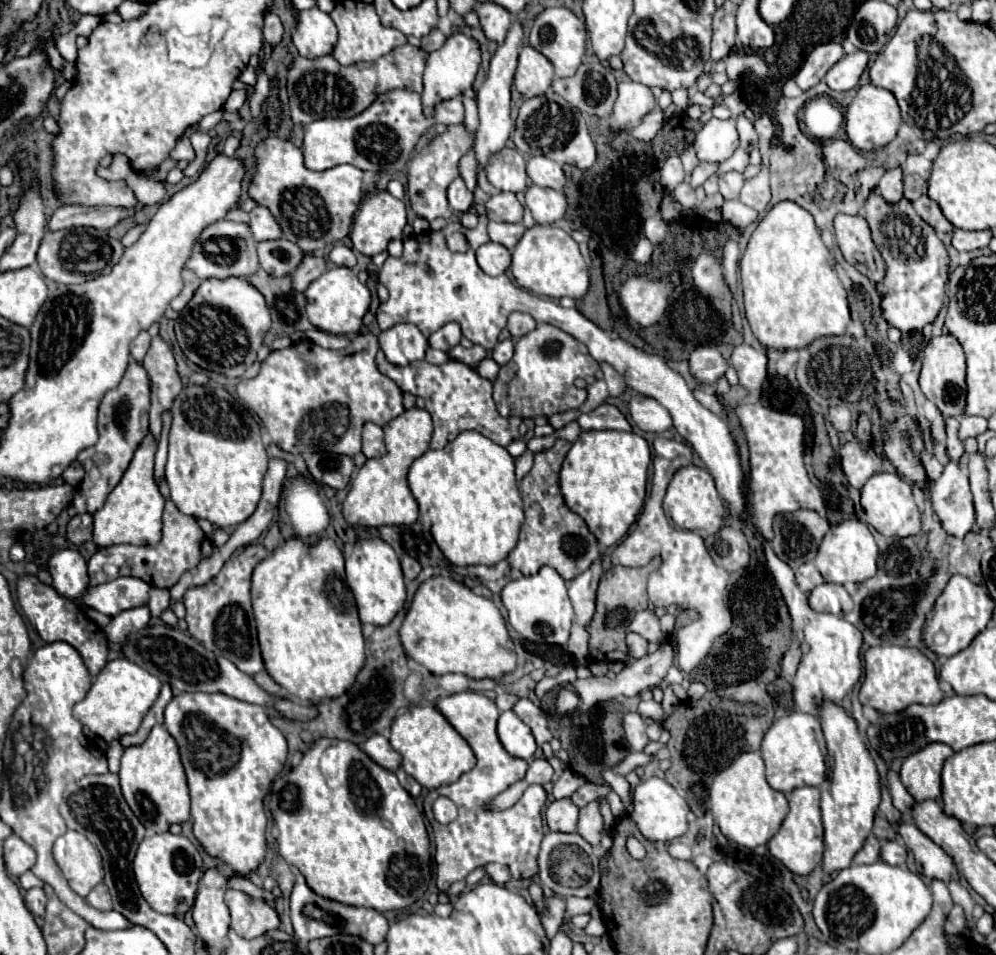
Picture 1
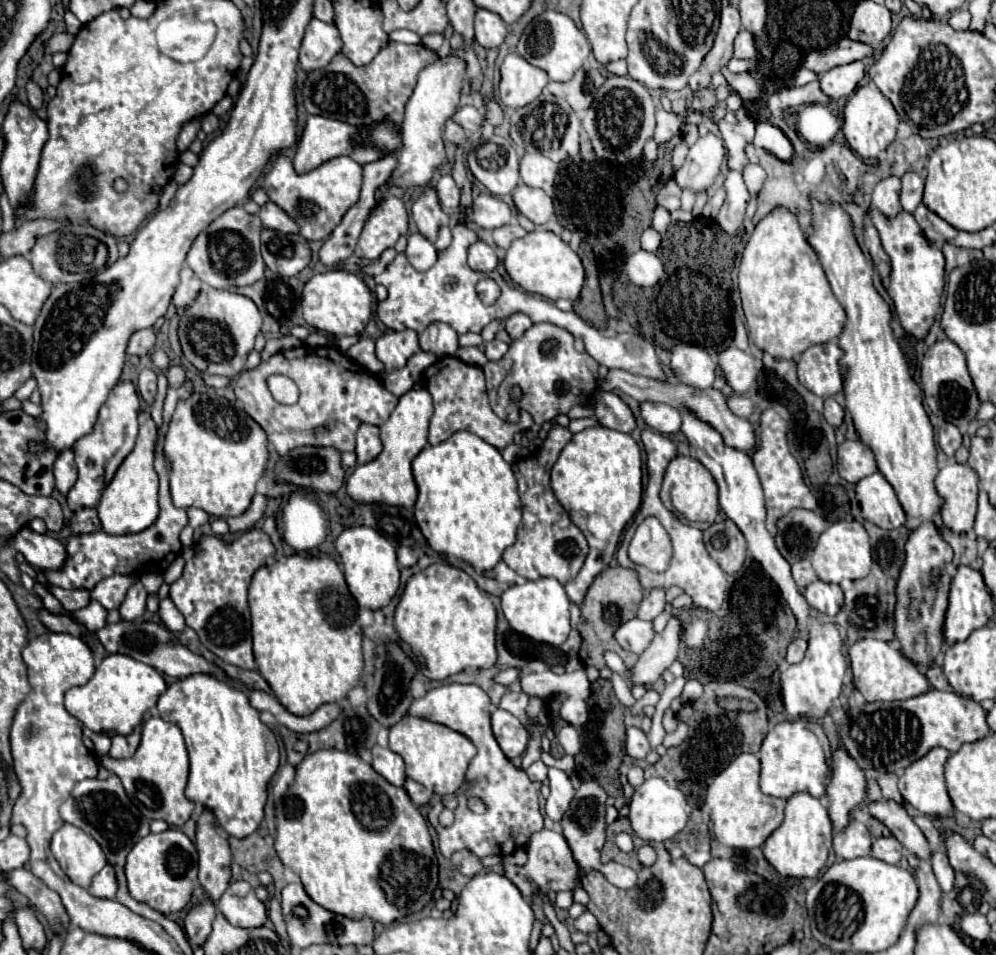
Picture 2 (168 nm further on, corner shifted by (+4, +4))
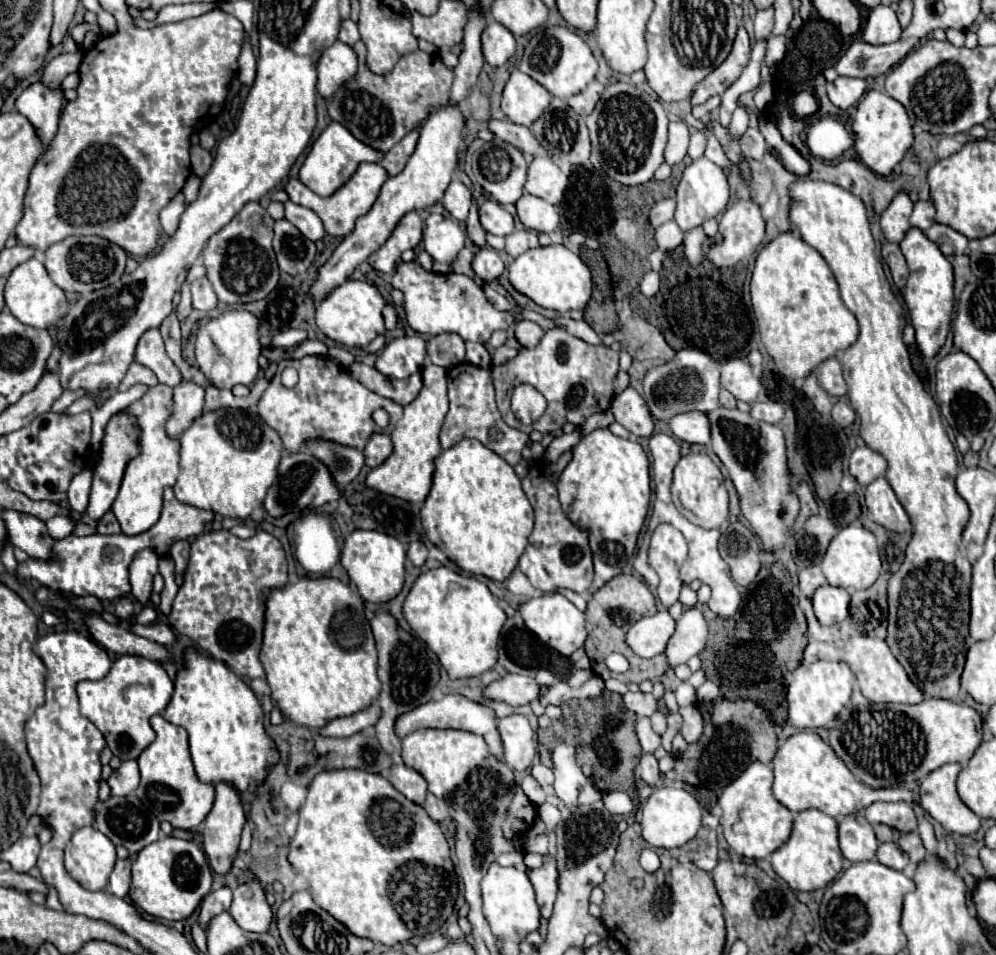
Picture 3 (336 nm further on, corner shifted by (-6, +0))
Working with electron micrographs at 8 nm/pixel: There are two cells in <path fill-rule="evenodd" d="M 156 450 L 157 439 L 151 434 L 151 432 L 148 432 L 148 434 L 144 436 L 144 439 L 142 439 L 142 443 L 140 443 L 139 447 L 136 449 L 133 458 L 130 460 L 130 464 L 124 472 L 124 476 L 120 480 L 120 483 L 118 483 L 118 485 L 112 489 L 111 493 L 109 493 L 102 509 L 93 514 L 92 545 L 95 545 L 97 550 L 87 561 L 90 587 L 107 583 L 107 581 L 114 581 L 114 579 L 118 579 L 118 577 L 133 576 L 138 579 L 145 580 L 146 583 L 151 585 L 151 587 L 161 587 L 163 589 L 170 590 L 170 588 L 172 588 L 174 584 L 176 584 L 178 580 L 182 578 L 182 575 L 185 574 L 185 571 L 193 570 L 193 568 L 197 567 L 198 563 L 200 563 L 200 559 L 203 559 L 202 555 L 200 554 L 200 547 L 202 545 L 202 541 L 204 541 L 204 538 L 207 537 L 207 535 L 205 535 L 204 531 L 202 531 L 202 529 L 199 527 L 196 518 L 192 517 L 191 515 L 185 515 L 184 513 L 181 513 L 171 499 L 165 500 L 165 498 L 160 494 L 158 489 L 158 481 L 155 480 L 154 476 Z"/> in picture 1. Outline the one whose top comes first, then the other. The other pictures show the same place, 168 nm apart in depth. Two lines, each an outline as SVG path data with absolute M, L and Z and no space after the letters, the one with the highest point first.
M148 432L136 449L120 483L109 493L102 509L93 514L92 545L97 548L110 545L157 545L162 538L165 498L155 480L155 453L157 439Z
M166 499L160 542L153 546L118 544L97 548L87 561L89 586L95 587L118 577L133 576L145 580L151 587L170 590L185 571L193 570L203 559L200 547L205 537L207 535L199 527L196 518L181 513L171 499Z

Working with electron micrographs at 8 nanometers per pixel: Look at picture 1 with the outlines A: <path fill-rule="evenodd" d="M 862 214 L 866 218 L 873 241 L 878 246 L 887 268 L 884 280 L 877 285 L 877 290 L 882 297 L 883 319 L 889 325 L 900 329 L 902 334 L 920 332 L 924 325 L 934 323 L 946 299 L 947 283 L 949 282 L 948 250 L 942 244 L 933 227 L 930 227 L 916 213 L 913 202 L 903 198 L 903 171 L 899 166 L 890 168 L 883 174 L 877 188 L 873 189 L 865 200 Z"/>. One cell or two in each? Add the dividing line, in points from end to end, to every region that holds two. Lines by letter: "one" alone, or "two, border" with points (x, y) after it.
A: two, border (877, 188), (877, 192), (887, 202), (893, 203), (902, 199)

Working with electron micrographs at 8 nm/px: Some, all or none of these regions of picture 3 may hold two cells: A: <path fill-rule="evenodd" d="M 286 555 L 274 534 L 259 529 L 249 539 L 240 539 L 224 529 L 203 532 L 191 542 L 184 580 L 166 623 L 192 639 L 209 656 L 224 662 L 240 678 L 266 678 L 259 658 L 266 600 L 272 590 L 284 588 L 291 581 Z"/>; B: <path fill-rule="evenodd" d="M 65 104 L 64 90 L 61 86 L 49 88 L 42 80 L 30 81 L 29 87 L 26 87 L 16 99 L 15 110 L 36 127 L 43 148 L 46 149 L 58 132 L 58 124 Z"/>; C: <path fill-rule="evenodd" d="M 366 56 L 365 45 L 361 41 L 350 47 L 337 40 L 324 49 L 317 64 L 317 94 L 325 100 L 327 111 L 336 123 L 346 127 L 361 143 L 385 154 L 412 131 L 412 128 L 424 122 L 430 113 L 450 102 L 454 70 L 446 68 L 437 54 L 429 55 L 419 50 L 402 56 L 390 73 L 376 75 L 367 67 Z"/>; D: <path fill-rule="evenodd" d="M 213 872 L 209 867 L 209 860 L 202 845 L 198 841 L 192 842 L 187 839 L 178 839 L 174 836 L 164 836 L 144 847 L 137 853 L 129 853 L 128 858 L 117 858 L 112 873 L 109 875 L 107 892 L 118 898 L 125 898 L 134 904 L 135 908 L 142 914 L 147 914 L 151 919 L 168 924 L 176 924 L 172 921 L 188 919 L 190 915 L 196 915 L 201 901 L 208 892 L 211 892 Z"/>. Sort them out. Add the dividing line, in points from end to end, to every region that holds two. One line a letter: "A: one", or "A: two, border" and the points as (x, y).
A: one
B: one
C: two, border (353, 47), (357, 61), (355, 76), (341, 85), (326, 102)
D: two, border (137, 854), (130, 867), (130, 883), (127, 890), (128, 898)

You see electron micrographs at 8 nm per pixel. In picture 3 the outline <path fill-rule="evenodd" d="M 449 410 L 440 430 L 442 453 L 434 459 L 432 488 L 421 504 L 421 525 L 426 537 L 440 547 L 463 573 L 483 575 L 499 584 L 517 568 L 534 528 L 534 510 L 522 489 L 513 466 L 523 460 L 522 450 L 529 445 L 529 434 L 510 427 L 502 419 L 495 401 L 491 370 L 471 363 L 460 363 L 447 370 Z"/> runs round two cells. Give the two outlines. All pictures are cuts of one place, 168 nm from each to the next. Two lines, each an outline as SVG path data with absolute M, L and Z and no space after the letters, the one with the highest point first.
M460 363L447 370L449 410L440 430L441 449L450 449L462 439L478 439L482 445L497 453L510 466L523 460L522 450L529 445L529 434L510 427L502 419L495 401L491 370L471 363Z
M462 439L434 459L432 488L421 504L421 525L426 537L440 547L448 559L463 573L483 575L499 584L508 579L517 568L520 556L528 546L528 536L534 528L534 510L522 489L521 479L497 453L488 449L478 439Z

